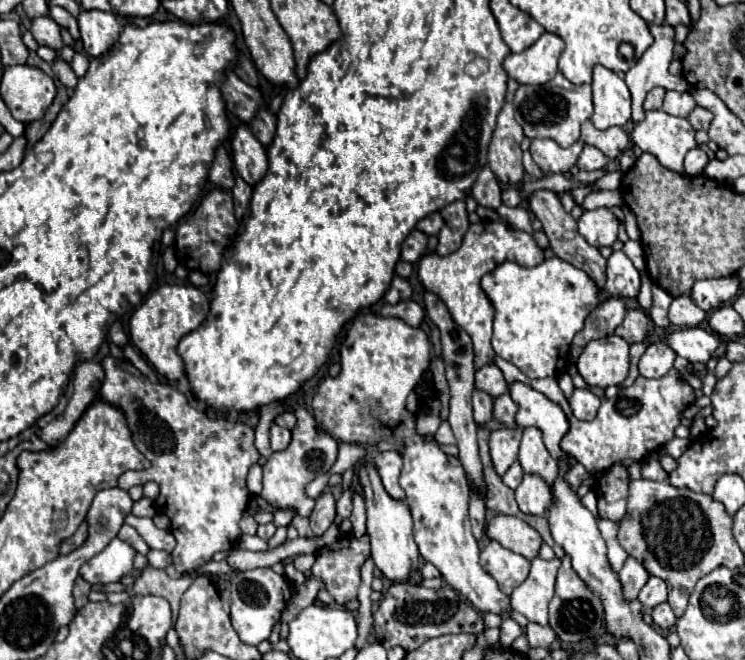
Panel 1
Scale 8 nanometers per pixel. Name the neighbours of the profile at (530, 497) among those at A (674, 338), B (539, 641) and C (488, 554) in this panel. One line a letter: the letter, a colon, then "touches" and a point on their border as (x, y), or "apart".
A: apart
B: apart
C: apart

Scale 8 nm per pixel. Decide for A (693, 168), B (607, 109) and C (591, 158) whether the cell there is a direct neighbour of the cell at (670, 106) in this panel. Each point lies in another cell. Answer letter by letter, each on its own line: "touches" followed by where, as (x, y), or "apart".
A: apart
B: apart
C: apart

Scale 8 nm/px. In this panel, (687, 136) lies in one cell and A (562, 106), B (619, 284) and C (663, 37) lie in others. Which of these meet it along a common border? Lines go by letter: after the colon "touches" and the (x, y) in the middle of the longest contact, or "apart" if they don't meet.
A: apart
B: apart
C: touches (641, 120)

